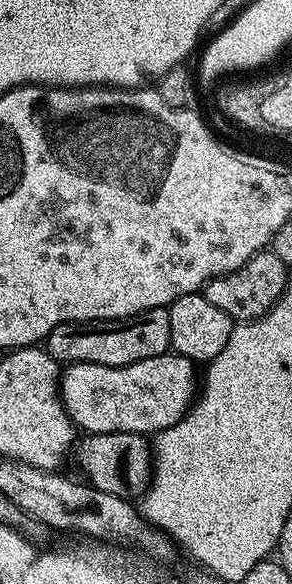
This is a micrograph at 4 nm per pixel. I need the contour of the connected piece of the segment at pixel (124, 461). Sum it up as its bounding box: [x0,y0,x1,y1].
[74,434,153,499]

